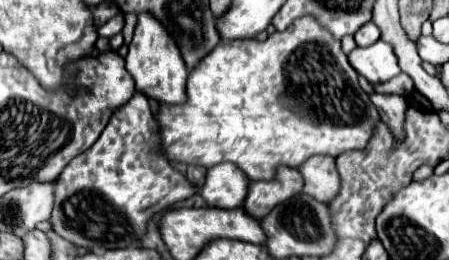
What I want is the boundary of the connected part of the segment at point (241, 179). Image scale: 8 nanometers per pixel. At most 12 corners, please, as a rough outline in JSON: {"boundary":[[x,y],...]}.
{"boundary":[[230,163],[208,169],[202,197],[210,207],[236,209],[248,175]]}

